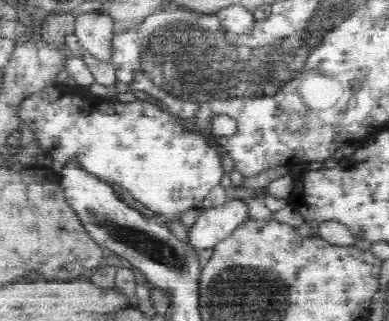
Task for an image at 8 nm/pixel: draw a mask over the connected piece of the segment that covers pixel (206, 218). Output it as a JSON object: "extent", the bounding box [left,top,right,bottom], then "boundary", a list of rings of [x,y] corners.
{"extent":[188,201,249,250],"boundary":[[[226,201],[217,207],[203,208],[196,222],[188,229],[190,245],[198,250],[212,248],[224,237],[230,236],[241,223],[249,218],[249,209],[247,208],[247,204],[243,204],[243,201]]]}

